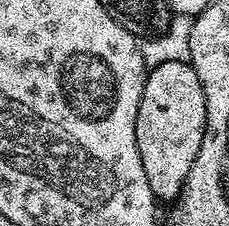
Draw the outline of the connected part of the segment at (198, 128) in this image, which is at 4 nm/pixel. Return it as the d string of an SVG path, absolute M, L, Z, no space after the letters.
M158 64L147 71L142 100L138 104L136 139L138 152L142 156L142 168L146 170L146 180L150 182L156 199L179 198L186 172L190 172L190 164L194 164L194 155L198 153L198 144L202 144L202 128L205 124L206 100L202 100L202 84L198 84L198 72L194 72L192 65L170 68L169 64Z

